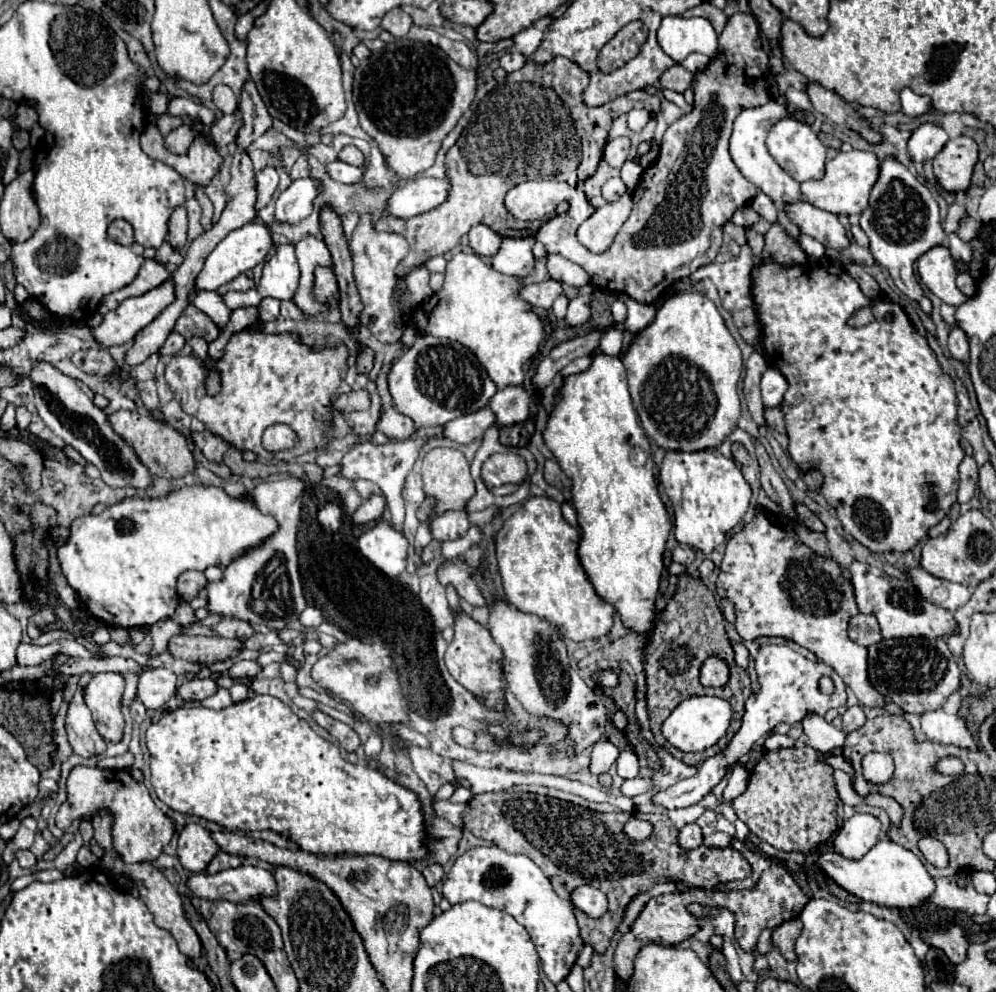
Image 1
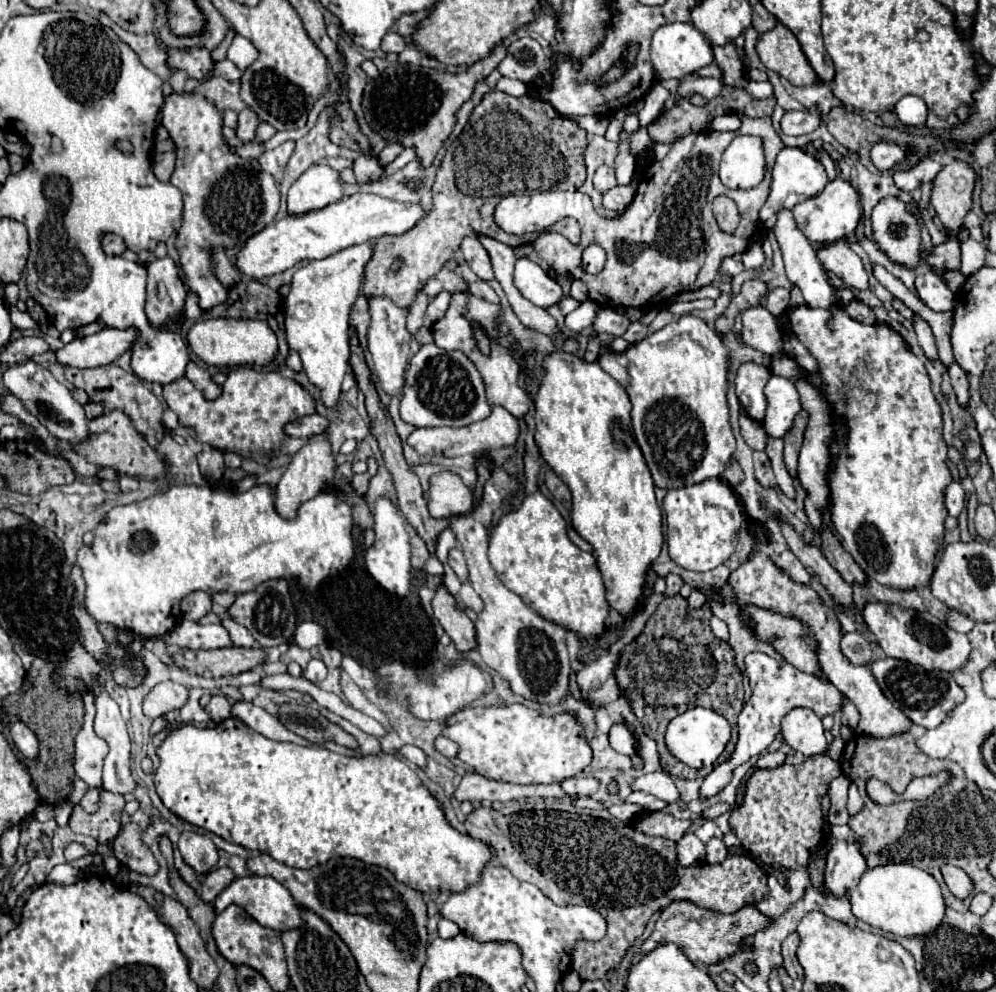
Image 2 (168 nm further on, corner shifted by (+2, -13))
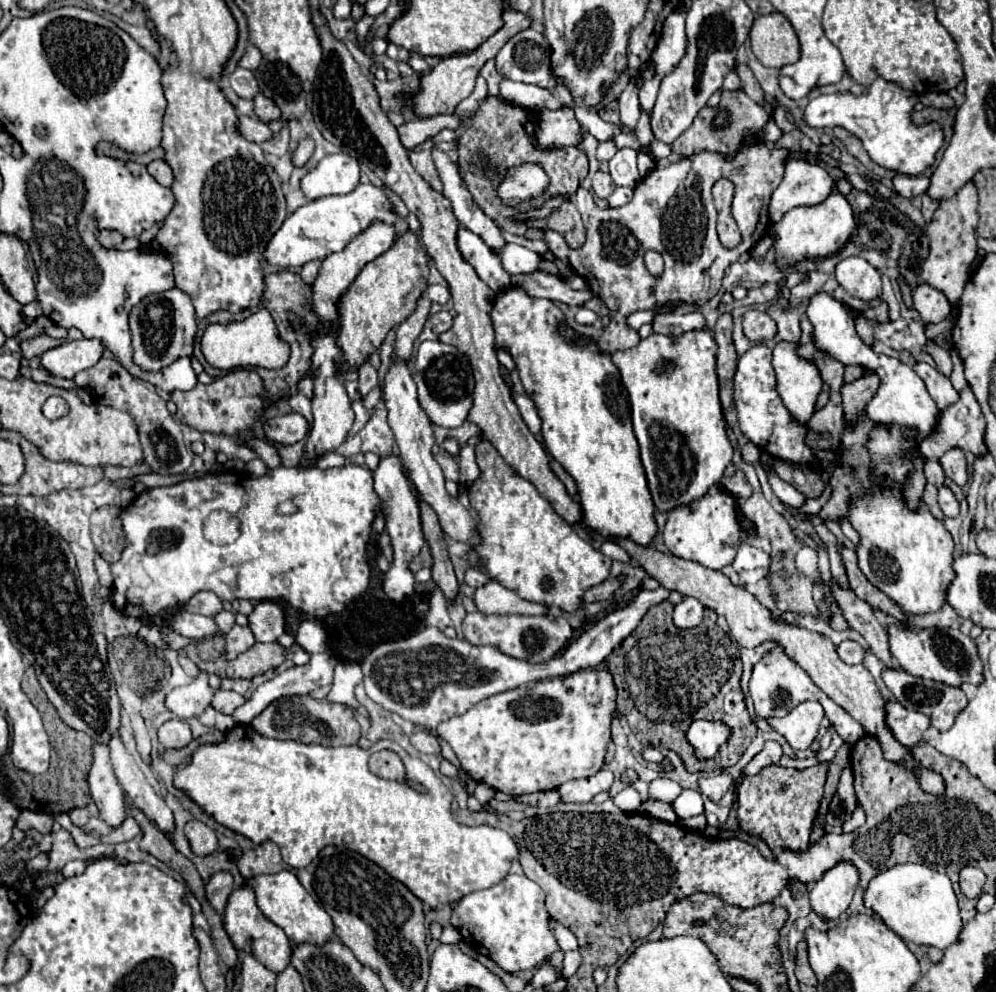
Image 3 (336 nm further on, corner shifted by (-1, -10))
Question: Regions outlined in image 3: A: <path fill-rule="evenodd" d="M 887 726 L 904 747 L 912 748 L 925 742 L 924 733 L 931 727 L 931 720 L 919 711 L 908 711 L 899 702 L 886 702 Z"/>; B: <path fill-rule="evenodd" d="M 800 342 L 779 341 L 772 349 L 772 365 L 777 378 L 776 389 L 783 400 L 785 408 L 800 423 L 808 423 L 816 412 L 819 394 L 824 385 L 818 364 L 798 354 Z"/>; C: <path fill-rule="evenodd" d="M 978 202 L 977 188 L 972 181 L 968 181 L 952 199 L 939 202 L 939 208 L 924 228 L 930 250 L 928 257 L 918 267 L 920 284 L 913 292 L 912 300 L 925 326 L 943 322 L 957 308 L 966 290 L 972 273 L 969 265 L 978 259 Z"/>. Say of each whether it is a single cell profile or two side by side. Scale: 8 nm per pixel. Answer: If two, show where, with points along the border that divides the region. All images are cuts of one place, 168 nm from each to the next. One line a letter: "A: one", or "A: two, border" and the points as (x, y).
A: one
B: one
C: two, border (920, 282), (926, 282), (938, 289), (954, 307)

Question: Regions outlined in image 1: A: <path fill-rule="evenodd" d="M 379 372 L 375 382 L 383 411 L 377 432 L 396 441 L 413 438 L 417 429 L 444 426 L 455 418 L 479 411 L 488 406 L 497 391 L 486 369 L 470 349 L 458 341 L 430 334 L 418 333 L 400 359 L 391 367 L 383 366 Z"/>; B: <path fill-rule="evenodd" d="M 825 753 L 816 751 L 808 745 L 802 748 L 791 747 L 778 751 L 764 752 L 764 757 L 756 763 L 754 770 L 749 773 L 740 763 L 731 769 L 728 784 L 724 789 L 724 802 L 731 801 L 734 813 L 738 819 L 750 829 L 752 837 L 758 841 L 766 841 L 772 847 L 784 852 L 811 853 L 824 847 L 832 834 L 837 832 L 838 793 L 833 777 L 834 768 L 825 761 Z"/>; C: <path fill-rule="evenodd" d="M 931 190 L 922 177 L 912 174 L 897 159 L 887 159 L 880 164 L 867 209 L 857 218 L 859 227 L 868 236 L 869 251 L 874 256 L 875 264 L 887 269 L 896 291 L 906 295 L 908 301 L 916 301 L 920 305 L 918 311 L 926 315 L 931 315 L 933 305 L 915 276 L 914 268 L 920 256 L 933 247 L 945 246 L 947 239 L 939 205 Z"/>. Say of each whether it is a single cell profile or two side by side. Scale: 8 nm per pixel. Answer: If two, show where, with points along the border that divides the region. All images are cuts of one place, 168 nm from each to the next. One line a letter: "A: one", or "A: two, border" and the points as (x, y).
A: two, border (390, 367), (386, 375), (386, 384), (392, 404), (397, 410), (408, 416), (417, 428)
B: two, border (750, 773), (745, 789), (731, 801)
C: one

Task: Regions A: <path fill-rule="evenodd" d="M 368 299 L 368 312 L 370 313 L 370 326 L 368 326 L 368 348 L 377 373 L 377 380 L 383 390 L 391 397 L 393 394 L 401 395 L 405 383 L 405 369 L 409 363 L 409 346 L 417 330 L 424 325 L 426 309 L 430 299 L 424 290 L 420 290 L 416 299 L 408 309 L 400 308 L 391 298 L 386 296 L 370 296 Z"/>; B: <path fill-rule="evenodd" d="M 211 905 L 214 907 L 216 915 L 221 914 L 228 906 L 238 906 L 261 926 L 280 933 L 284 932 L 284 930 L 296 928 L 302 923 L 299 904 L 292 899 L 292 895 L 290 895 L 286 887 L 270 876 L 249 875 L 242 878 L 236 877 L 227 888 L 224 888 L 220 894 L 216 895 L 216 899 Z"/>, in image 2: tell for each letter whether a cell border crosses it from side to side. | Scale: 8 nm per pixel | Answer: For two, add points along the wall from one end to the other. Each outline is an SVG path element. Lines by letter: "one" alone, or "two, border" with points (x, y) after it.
A: two, border (407, 309), (406, 329), (413, 335)
B: one

